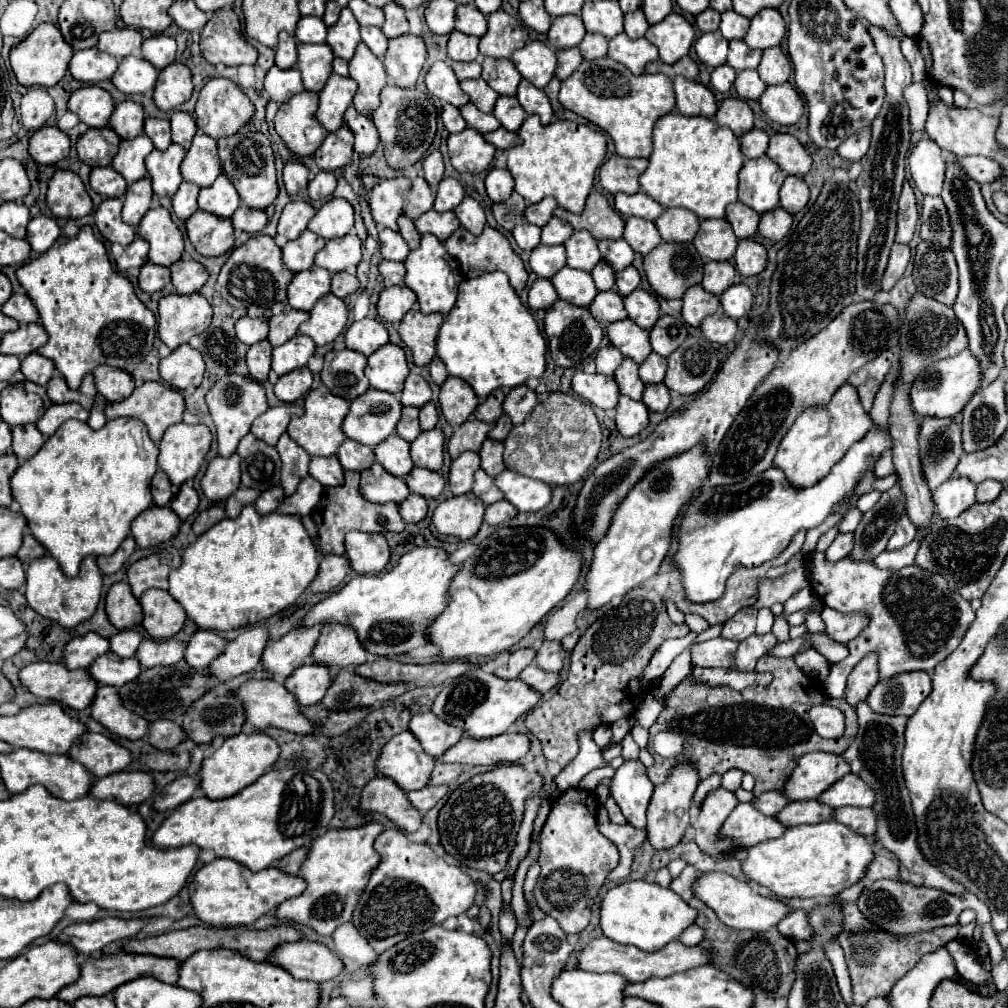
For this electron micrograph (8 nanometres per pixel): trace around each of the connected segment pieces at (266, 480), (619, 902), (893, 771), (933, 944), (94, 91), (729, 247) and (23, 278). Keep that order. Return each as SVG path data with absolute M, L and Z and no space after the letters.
M248 433L242 437L236 453L240 455L244 487L266 491L280 483L280 457L276 447L266 445Z
M624 881L612 887L602 901L600 927L604 935L622 945L634 945L644 951L662 949L670 941L678 939L684 929L696 923L696 909L692 909L672 889L660 887L654 881Z
M860 703L856 707L858 713L858 737L856 741L848 747L848 751L842 755L848 763L852 773L860 775L872 789L876 789L876 813L878 813L878 831L876 839L896 853L900 857L900 875L902 881L914 883L914 885L926 885L950 895L962 895L968 889L954 879L950 879L938 865L930 863L920 847L918 847L918 829L916 829L916 819L914 811L910 805L910 795L904 785L904 773L902 773L902 751L904 751L904 729L908 717L890 717L890 715L880 715L874 713L866 703Z
M856 903L844 905L842 915L844 921L842 931L838 935L838 943L842 945L846 955L846 965L852 979L852 997L856 1005L864 1005L870 997L876 995L888 995L890 987L898 979L902 979L920 961L922 955L936 951L938 947L956 939L960 929L960 925L952 925L944 929L934 929L932 933L922 933L920 937L912 937L912 941L892 941L892 937L884 937L884 933L876 933L876 929L868 925L868 919L856 909Z
M84 85L70 95L68 109L88 127L104 127L112 115L114 101L108 91L98 85Z
M706 219L700 223L694 245L704 259L728 261L736 251L738 239L726 219Z
M82 227L74 239L60 235L46 253L32 259L30 263L20 265L16 269L16 277L26 289L28 297L34 301L42 325L48 333L48 343L42 345L38 353L54 361L56 369L64 375L70 389L78 389L82 377L98 365L120 369L124 365L140 363L150 353L156 333L154 313L136 297L132 283L112 269L106 247L94 237L92 227Z

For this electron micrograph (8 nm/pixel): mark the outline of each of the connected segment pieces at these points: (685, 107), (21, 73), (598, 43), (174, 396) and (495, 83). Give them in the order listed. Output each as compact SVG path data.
M682 75L674 77L674 93L676 93L676 109L682 115L702 115L714 117L718 103L708 87L700 81L690 81Z
M40 23L24 41L20 41L10 51L12 71L18 79L18 83L24 85L24 87L32 87L32 85L50 87L50 85L56 85L64 77L70 57L72 57L72 47L64 41L60 29L52 23Z
M586 33L586 37L578 45L578 49L580 49L584 59L590 59L590 61L600 59L600 57L606 57L608 39L604 35L598 35L598 33Z
M148 381L132 391L132 395L120 403L108 403L106 419L116 417L136 417L148 427L150 439L160 441L164 431L182 421L184 399L176 389L170 389L164 383Z
M486 57L482 61L482 79L498 95L516 95L516 87L518 87L522 77L510 59Z

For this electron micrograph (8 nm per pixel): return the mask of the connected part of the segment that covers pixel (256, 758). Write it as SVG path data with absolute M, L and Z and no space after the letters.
M254 731L254 733L238 733L234 737L228 737L220 749L214 751L212 757L204 759L202 771L200 771L200 787L210 799L224 799L230 797L244 787L258 781L280 757L278 743L268 737L266 733Z

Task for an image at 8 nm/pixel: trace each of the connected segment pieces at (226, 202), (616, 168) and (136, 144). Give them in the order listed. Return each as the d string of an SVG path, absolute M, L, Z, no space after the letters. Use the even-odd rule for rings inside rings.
M220 175L214 181L214 185L200 189L198 207L202 211L208 211L208 213L214 213L220 217L232 217L232 213L238 209L238 205L240 205L238 191L230 183L230 179L224 175Z
M612 155L602 163L598 171L600 185L610 193L636 193L640 189L638 177L646 169L648 159L624 159L620 155Z
M140 135L130 141L120 141L120 151L112 161L112 167L132 185L134 181L142 179L146 175L144 159L154 149L152 141L146 135Z

